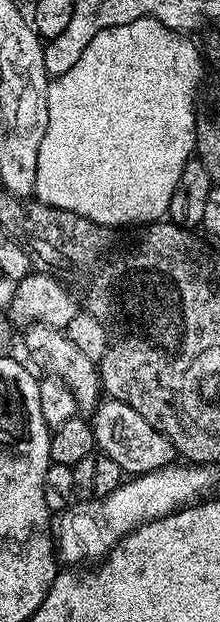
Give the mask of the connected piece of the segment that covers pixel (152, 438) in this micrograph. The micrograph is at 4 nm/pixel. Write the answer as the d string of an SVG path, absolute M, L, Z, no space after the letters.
M112 399L102 400L91 414L91 424L96 448L107 455L107 459L115 459L122 474L140 475L156 469L166 469L174 464L175 450L171 439L151 427L151 423L147 423L147 419L143 419L143 415L139 415L139 411L135 411L135 407L127 403Z

